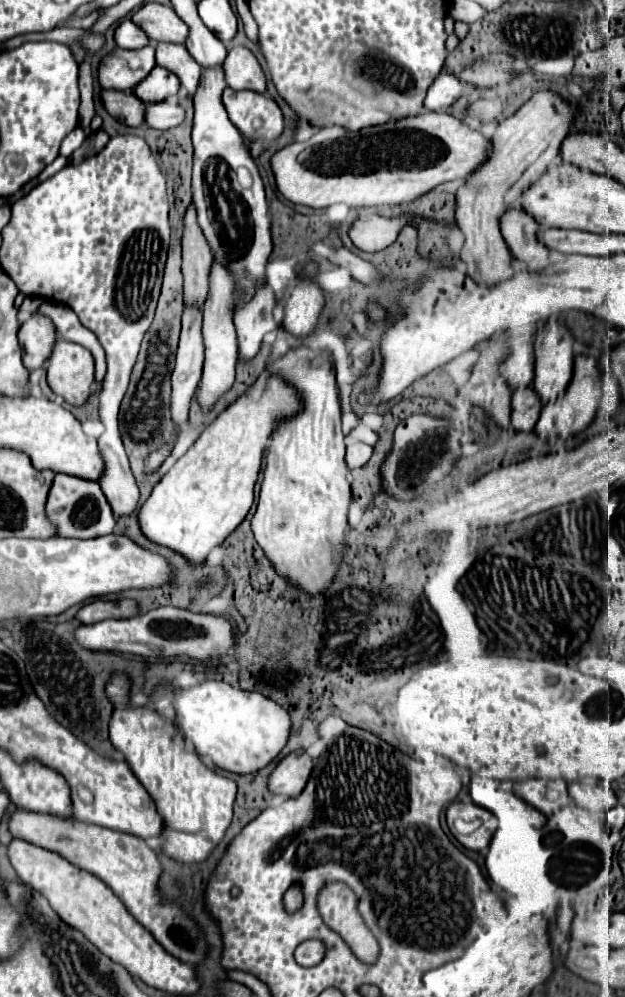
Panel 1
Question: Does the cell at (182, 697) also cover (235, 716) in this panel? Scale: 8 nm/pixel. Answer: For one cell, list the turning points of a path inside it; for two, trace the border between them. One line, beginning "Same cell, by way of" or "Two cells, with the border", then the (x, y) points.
Same cell, by way of (209, 708)

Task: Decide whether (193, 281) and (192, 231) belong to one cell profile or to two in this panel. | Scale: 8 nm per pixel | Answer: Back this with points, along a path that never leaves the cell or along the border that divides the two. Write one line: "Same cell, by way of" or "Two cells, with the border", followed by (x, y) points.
Same cell, by way of (189, 257)

